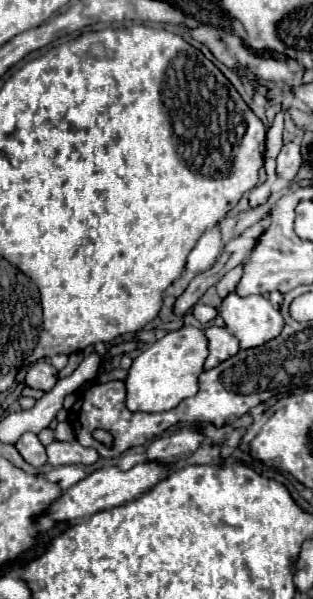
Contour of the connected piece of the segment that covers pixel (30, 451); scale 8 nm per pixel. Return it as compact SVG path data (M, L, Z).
M25 433L19 441L17 441L17 451L21 453L21 457L33 465L33 467L43 467L47 463L47 453L45 447L41 445L41 441L37 439L35 433Z

